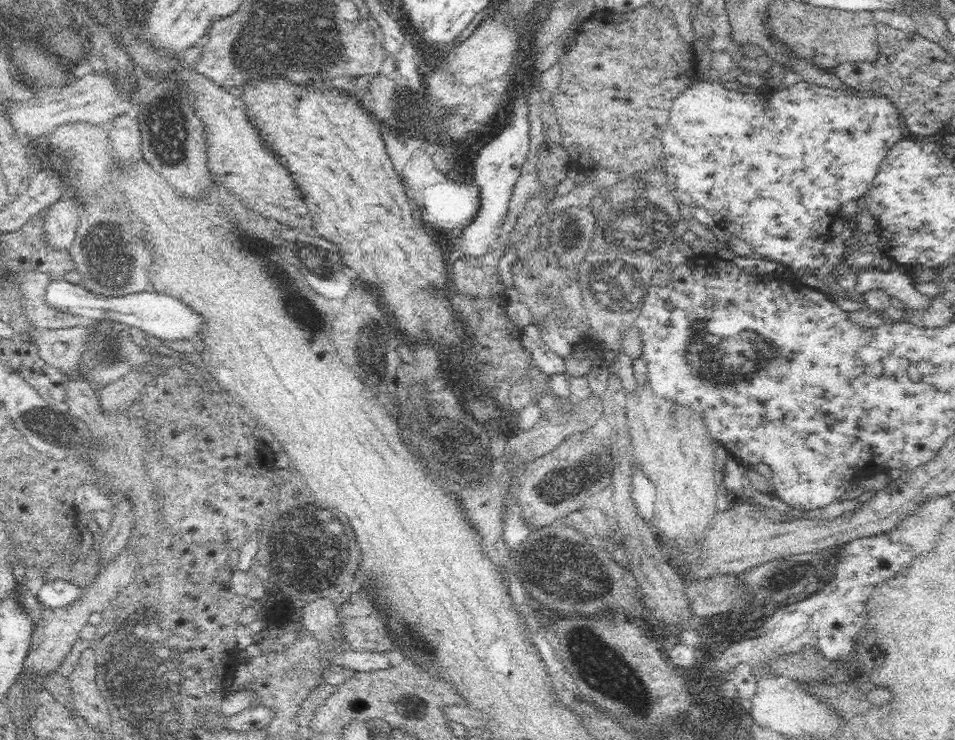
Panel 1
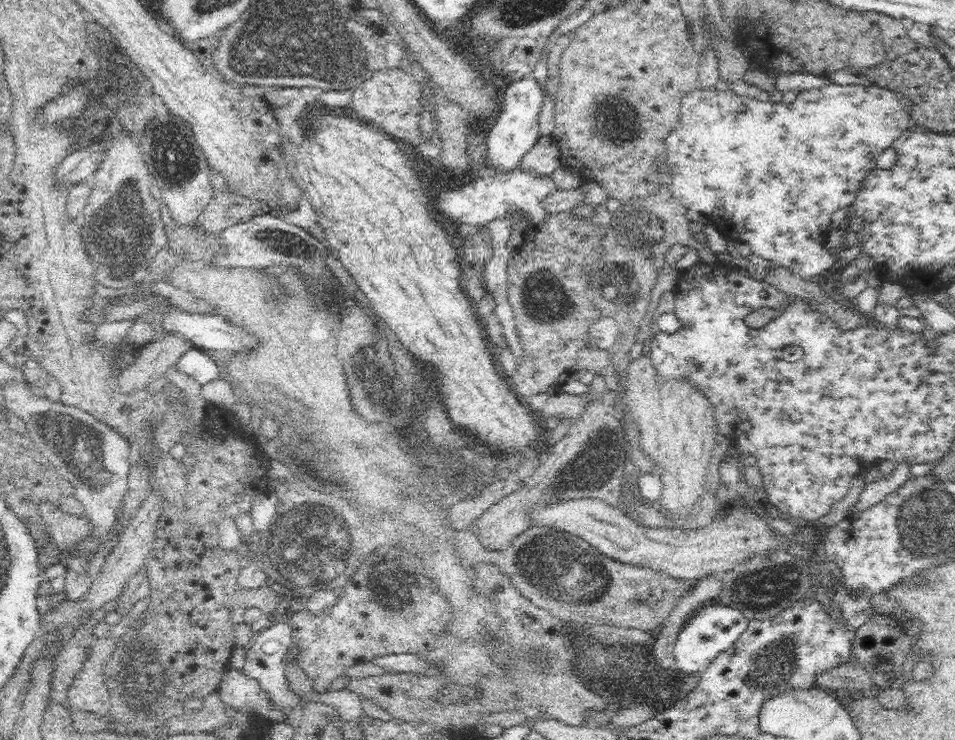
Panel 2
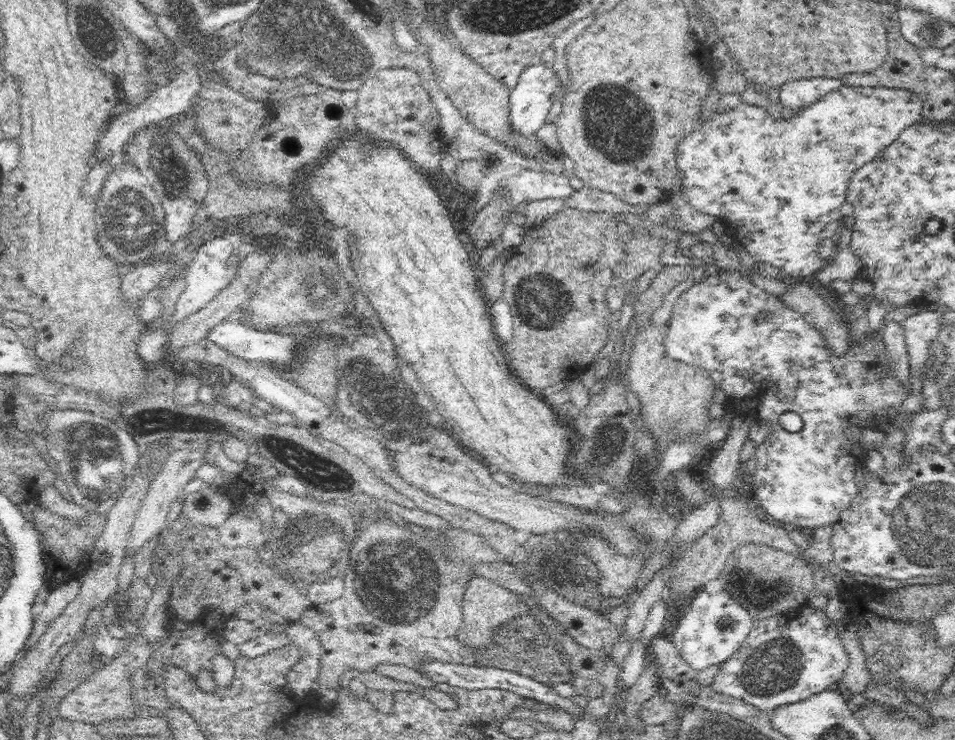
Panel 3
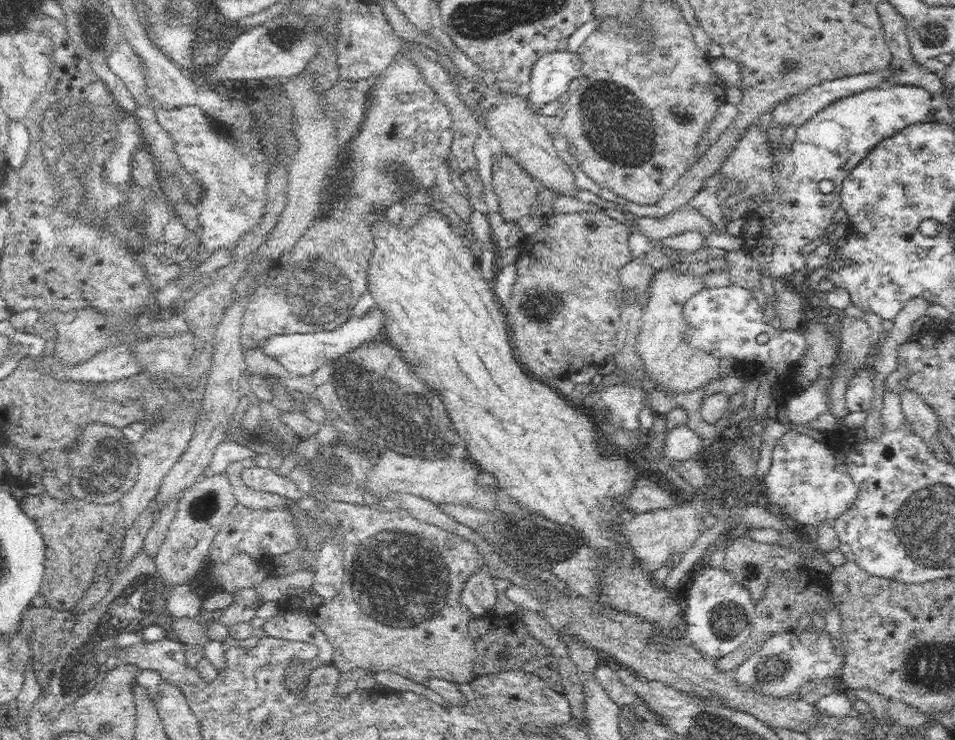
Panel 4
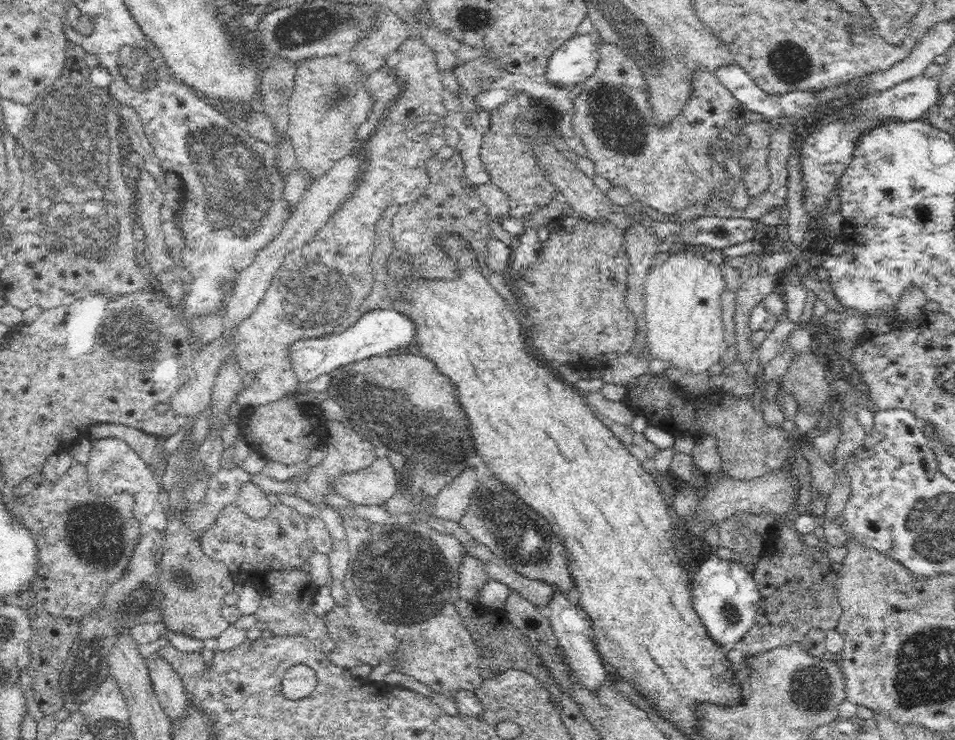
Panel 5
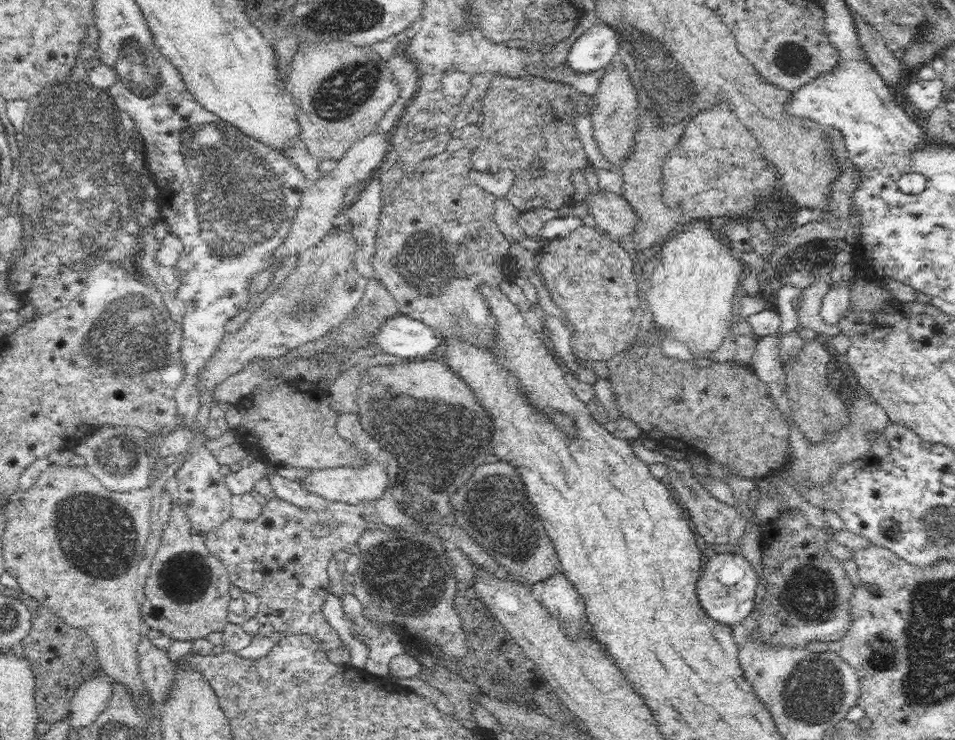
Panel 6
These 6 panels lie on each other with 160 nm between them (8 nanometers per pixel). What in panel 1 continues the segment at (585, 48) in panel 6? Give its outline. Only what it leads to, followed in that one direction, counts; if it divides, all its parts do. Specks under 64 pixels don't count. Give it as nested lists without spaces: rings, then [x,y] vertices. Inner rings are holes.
[[[520,96],[516,100],[516,106],[514,106],[512,121],[504,127],[496,138],[488,142],[478,152],[476,172],[474,172],[473,178],[478,185],[481,202],[478,216],[474,218],[472,224],[468,224],[461,235],[447,241],[448,247],[455,245],[457,242],[457,245],[460,246],[459,252],[463,256],[469,256],[470,259],[477,257],[491,259],[490,253],[493,253],[493,249],[497,247],[496,239],[505,224],[508,204],[510,204],[510,197],[512,196],[512,188],[514,188],[514,184],[516,184],[518,176],[520,176],[520,170],[526,162],[530,150],[530,123],[528,121],[528,114],[527,98],[524,100]]]

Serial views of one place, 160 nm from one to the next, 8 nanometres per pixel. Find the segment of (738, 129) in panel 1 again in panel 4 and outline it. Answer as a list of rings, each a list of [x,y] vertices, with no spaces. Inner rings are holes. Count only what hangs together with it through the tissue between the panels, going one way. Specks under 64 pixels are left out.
[[[883,84],[880,88],[870,88],[854,96],[842,98],[832,102],[828,108],[812,116],[805,124],[796,129],[796,136],[792,146],[785,148],[783,142],[778,148],[770,145],[765,129],[758,125],[748,125],[740,142],[734,146],[728,160],[721,164],[720,170],[726,178],[733,178],[739,186],[742,199],[758,198],[760,194],[766,196],[766,200],[756,209],[746,215],[749,218],[748,228],[741,235],[743,247],[751,257],[761,266],[766,268],[769,276],[774,280],[784,278],[794,272],[800,272],[806,267],[805,248],[807,244],[817,243],[817,239],[825,235],[825,230],[832,222],[833,215],[841,208],[841,192],[844,179],[856,168],[864,158],[886,138],[895,136],[899,130],[912,124],[922,123],[933,112],[933,98],[926,89],[919,85]],[[822,180],[832,180],[833,192],[824,194],[818,184]]]

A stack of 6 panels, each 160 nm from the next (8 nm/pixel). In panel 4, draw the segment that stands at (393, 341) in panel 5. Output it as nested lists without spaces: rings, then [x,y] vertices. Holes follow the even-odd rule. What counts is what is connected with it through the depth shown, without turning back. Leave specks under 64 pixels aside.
[[[376,307],[361,317],[350,317],[350,320],[347,319],[342,326],[334,328],[330,332],[322,330],[322,332],[275,334],[262,343],[261,350],[286,368],[290,375],[304,376],[313,374],[323,365],[334,365],[342,355],[347,355],[364,344],[376,342],[379,340],[377,338],[383,326],[382,312]]]

